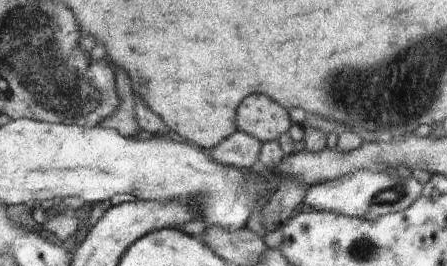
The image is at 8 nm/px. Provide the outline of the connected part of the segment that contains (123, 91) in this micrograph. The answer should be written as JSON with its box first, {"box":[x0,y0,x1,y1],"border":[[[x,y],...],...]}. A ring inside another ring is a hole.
{"box":[99,69,140,138],"border":[[[121,69],[115,71],[115,80],[118,85],[119,107],[113,115],[99,123],[102,127],[115,129],[115,132],[123,136],[134,138],[140,134],[134,113],[134,92],[129,75],[125,75]]]}

